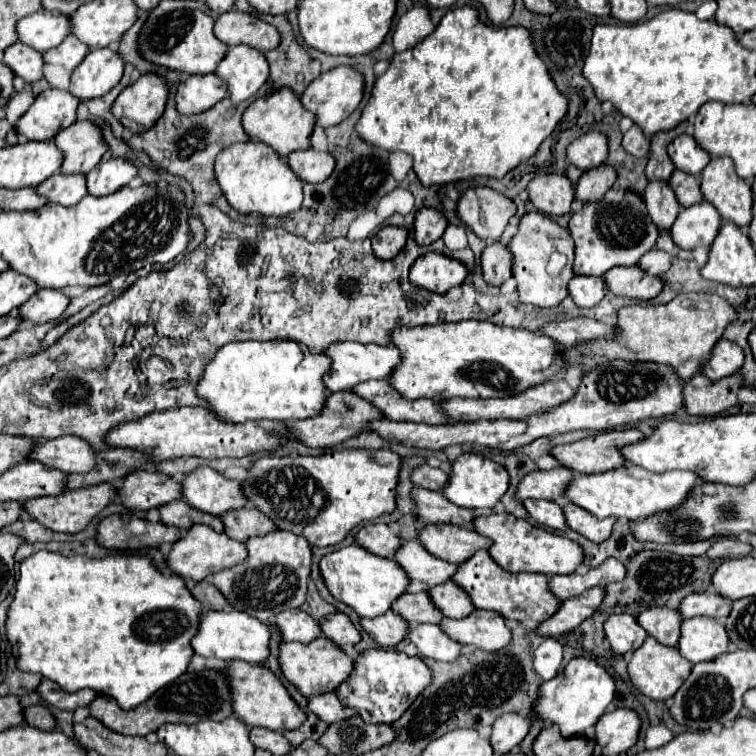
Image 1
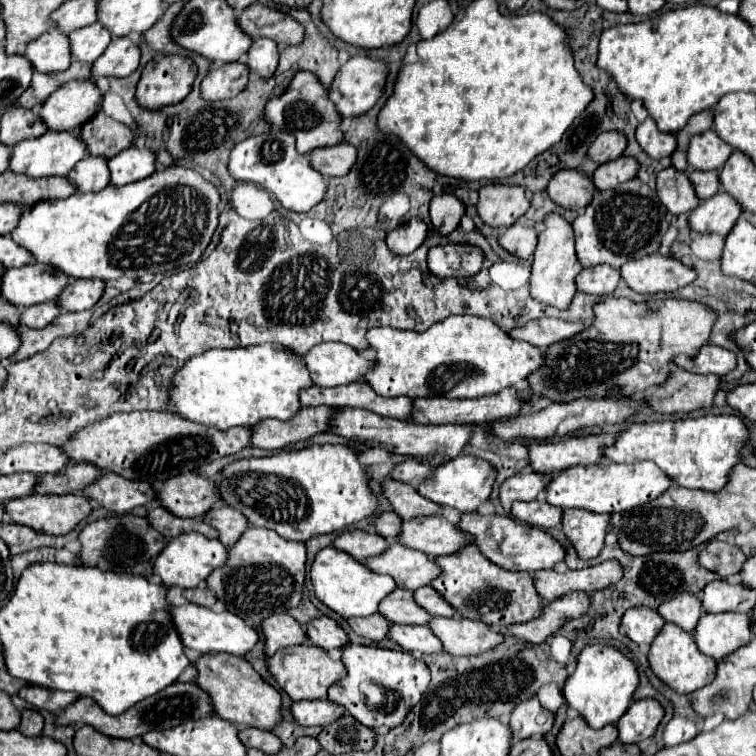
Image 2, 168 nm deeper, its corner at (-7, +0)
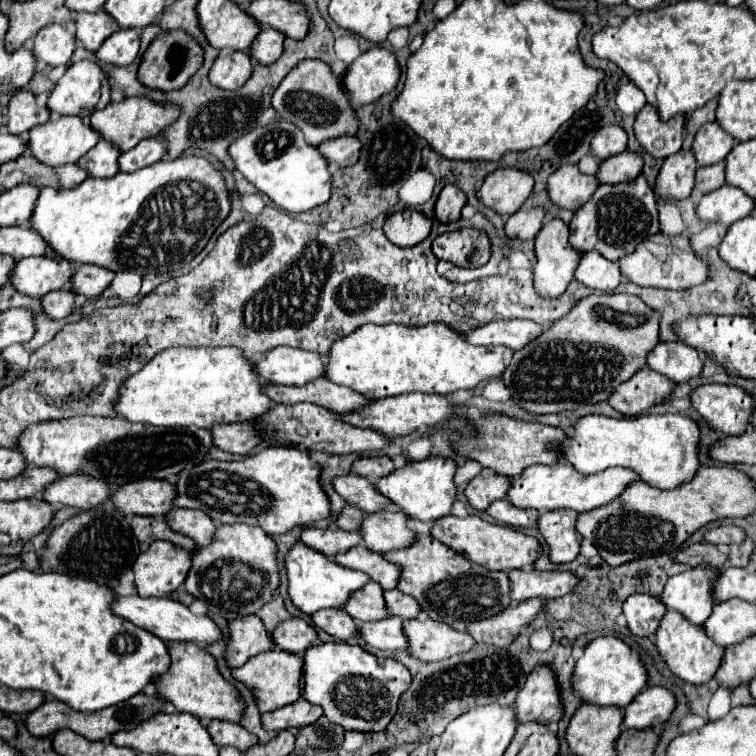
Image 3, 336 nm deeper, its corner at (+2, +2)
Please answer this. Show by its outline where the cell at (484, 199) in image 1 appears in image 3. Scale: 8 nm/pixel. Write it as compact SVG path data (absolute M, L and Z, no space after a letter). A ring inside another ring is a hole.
M499 168L477 190L477 198L501 216L515 214L533 190L533 178L515 168Z

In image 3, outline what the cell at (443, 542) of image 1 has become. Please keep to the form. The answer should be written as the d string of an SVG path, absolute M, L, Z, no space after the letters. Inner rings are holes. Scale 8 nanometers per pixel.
M381 510L373 512L363 520L363 538L365 546L373 552L389 552L409 548L417 534L407 526L407 516L397 510Z

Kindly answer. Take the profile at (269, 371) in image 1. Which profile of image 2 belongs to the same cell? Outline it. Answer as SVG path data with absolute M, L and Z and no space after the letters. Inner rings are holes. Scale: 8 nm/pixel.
M274 344L250 346L250 348L214 348L200 356L192 356L184 362L184 366L172 376L170 384L170 400L168 406L180 418L186 418L196 424L214 426L218 430L228 430L234 426L254 426L264 418L290 420L300 408L298 394L306 386L312 386L310 374L306 374L306 366L302 366L302 358L290 354L290 350L282 350Z

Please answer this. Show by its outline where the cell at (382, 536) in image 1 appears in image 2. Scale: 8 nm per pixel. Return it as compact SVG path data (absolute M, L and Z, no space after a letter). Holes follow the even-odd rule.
M346 530L334 540L332 546L338 550L344 550L346 554L362 562L370 556L376 556L378 552L384 552L386 540L378 534L368 534L362 530Z

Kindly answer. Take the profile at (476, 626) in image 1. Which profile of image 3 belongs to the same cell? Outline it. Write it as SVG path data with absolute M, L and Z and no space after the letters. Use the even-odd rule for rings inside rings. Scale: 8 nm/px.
M429 618L403 620L403 630L409 638L411 654L423 662L463 654L475 646L475 640L469 638L467 632L459 632L445 622Z

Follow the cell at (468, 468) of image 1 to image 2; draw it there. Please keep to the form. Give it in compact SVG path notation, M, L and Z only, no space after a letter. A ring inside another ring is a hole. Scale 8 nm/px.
M460 454L460 456L444 462L442 466L438 466L432 472L432 476L428 480L424 480L416 490L426 500L430 500L434 504L440 504L440 506L456 508L458 512L464 514L464 512L474 512L482 502L488 500L488 496L492 492L494 478L496 478L496 470L488 462L484 462L480 458L474 458L474 456Z

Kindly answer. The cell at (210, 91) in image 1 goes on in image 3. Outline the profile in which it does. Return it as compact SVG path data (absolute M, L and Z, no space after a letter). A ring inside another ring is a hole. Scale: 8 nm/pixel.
M227 50L221 52L209 70L209 82L221 90L237 90L251 76L253 64L247 52Z

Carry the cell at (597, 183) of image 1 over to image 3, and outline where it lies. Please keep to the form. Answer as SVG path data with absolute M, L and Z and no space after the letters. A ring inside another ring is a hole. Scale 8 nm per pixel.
M621 152L613 158L607 158L601 162L597 170L597 180L601 184L619 184L619 182L631 182L641 174L643 158L637 152Z

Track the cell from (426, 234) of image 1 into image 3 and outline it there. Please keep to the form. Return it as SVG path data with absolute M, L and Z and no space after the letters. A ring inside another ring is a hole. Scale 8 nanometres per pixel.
M447 184L439 192L439 196L437 196L437 202L435 202L435 218L441 224L449 224L449 222L459 220L459 214L461 214L461 208L465 206L465 202L467 202L465 194L457 186Z

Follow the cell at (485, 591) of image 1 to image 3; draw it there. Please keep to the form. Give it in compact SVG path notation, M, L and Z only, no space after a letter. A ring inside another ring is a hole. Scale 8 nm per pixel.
M417 534L417 542L413 546L387 552L385 558L403 566L397 588L403 594L413 596L421 604L423 612L433 620L447 624L483 620L495 616L501 612L501 608L507 608L511 604L507 572L493 572L479 564L473 564L433 536Z

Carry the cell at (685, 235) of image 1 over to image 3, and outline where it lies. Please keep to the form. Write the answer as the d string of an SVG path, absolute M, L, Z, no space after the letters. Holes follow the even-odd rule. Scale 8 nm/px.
M721 186L705 194L697 206L697 218L705 222L719 222L731 226L735 220L749 216L755 202L735 186Z

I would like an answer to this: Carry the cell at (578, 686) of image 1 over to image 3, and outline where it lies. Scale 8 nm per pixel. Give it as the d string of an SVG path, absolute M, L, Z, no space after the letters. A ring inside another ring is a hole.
M601 636L591 640L585 646L583 656L575 662L573 676L571 676L571 686L575 696L581 702L589 702L595 706L615 706L615 708L625 708L635 694L639 694L647 684L647 672L643 668L643 662L631 654L631 648L615 638L615 636Z

